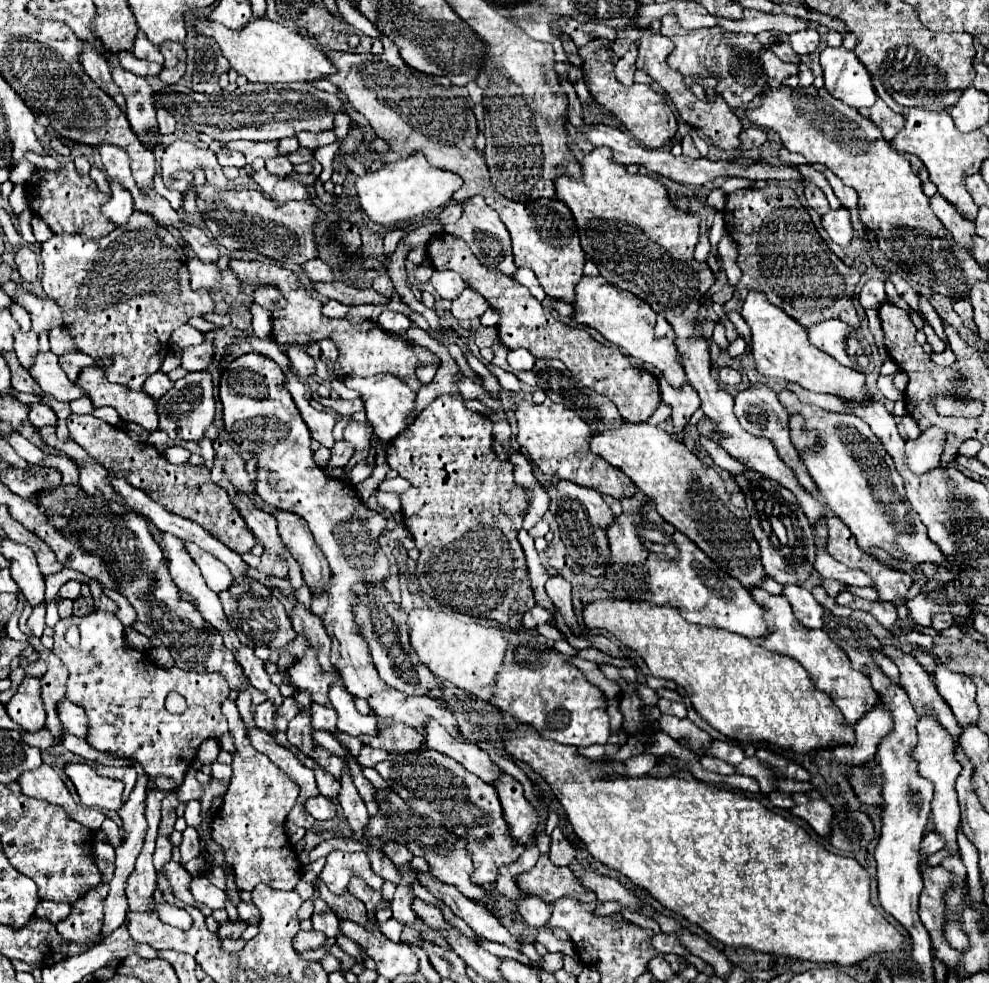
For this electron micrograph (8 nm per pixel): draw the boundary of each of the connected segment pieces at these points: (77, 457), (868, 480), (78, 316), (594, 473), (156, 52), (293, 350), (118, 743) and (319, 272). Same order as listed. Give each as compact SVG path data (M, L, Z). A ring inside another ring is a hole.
M45 426L39 430L41 436L47 440L49 446L53 446L57 452L67 454L75 460L77 468L79 468L79 484L89 492L89 494L103 494L109 500L117 500L119 504L123 504L123 500L119 496L115 496L115 490L111 490L111 486L107 484L105 476L109 474L101 464L97 464L75 440L67 440L61 442L55 434L55 426Z
M783 388L777 396L791 414L801 414L803 430L817 436L817 444L801 450L799 458L817 484L823 502L849 526L859 548L867 550L869 546L877 546L893 558L907 560L913 566L919 566L921 562L945 566L945 556L937 550L937 544L929 540L925 524L909 506L903 478L897 472L893 458L881 446L881 440L871 432L871 428L853 414L835 414L801 404L795 392L787 388Z
M133 212L133 216L129 218L127 226L121 226L121 228L115 228L111 234L107 236L101 236L101 238L85 238L81 234L61 234L61 236L53 236L49 238L47 242L41 244L41 262L43 262L43 290L49 298L53 298L61 310L63 310L63 322L67 326L67 330L71 332L71 336L75 338L75 344L79 348L79 352L85 352L89 356L95 358L95 364L99 364L101 358L105 356L111 356L113 358L113 364L109 368L103 368L107 378L111 382L119 382L119 384L125 384L129 386L131 390L141 390L143 388L143 382L155 374L161 366L161 360L165 358L167 354L167 340L171 336L171 332L179 326L183 326L191 316L203 316L207 312L213 312L213 300L211 296L205 292L205 290L199 290L199 292L193 292L191 286L189 286L189 270L187 270L187 256L183 252L183 247L179 245L179 242L175 240L175 236L171 236L171 232L167 232L165 228L161 228L155 218L151 214L145 214L145 212Z
M519 400L517 410L517 442L521 448L527 450L529 458L539 466L545 476L555 476L563 480L577 482L581 486L589 486L601 490L613 498L633 496L637 486L615 466L609 466L601 456L589 450L591 430L589 426L569 408L561 404L533 404L527 400Z
M137 34L137 38L135 38L135 46L133 46L133 56L135 58L143 58L143 60L149 60L149 62L157 62L157 64L163 64L165 60L163 60L163 54L161 54L161 50L157 48L157 46L153 46L147 38L145 38L145 34Z
M291 346L289 352L287 352L289 360L291 360L291 368L297 376L301 378L307 378L311 374L315 374L315 362L313 358L301 348L301 346Z
M93 610L87 616L69 616L57 622L55 626L55 646L53 654L67 666L69 678L67 678L67 698L75 702L77 706L83 706L89 730L87 740L89 746L95 750L107 752L115 758L125 758L131 762L137 762L149 778L155 776L167 776L181 786L185 772L191 766L191 760L195 760L197 748L201 742L209 738L221 738L227 732L227 722L221 712L221 702L229 696L229 686L225 678L219 672L197 672L197 670L183 670L183 668L157 668L157 664L149 662L147 656L135 648L131 648L125 642L125 626L117 620L115 614ZM69 624L77 624L81 630L81 642L79 646L69 646L63 640L63 634ZM175 690L179 694L185 694L187 710L181 714L171 714L165 708L165 696Z
M313 258L313 260L305 262L303 268L305 268L307 276L309 276L311 280L315 280L315 282L331 282L331 280L335 280L335 272L333 272L331 266L329 266L325 260L321 260L321 258Z

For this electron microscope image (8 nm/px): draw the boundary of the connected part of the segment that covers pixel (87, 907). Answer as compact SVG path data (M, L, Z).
M99 884L89 890L85 898L77 900L71 906L71 914L59 922L57 932L65 942L73 942L77 946L89 946L101 932L103 918L103 900L109 892L107 884Z

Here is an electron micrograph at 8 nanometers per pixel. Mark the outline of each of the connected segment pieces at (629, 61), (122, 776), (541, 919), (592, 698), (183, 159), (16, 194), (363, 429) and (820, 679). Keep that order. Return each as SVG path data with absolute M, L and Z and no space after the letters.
M631 46L625 56L621 56L615 64L615 76L621 84L629 86L633 82L633 72L635 72L635 60L637 60L637 46Z
M97 764L95 770L97 770L99 776L107 776L111 780L121 780L125 784L123 802L129 798L131 790L135 788L135 780L137 780L137 770L135 768L131 768L131 766L119 766L117 768L117 766L101 766L101 764Z
M523 892L523 898L519 900L519 914L523 916L523 920L531 926L531 928L537 928L537 930L543 930L543 928L549 928L549 914L551 914L551 906L545 904L543 900L539 900L537 896L531 896L531 894L525 894Z
M413 608L407 626L411 648L419 660L435 676L449 680L479 702L511 714L517 722L533 726L543 738L559 744L607 744L611 730L603 692L589 684L575 666L563 662L563 654L539 632L487 626L475 617L445 608Z
M175 140L163 150L161 168L165 185L173 172L179 172L179 170L193 172L197 168L205 168L206 176L212 176L212 180L207 180L207 182L218 189L226 189L229 182L214 152L199 150L191 142L185 142L185 140Z
M15 186L15 188L13 188L13 192L11 192L11 196L9 196L9 204L11 204L11 210L13 210L15 214L21 214L25 208L29 208L23 186Z
M349 422L349 426L345 428L345 432L343 432L343 440L347 442L347 444L351 444L353 448L355 448L355 452L359 452L359 450L365 450L365 448L369 448L369 444L371 444L371 430L369 430L369 424L357 424L357 422Z
M759 586L749 588L749 592L755 598L755 602L759 602L765 608L763 618L765 618L765 624L769 628L767 636L757 638L759 646L773 650L777 654L795 658L807 670L813 686L817 686L821 692L825 692L833 698L833 702L843 712L845 722L855 724L857 718L861 718L877 700L877 692L873 690L869 678L863 672L857 672L851 668L847 654L823 630L809 630L809 628L801 626L801 622L797 622L797 618L791 612L789 602L783 596L769 594L767 590L763 590Z

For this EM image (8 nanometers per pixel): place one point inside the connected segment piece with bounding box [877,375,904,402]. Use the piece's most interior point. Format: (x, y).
(885, 383)

